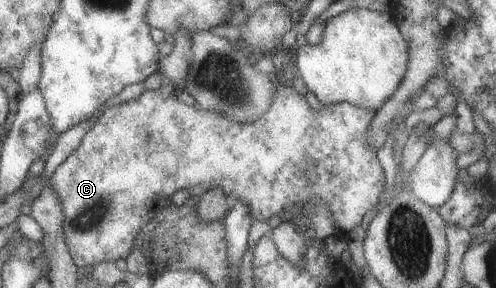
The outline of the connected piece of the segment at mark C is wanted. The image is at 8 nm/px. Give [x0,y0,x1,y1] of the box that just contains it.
[50,84,386,269]

